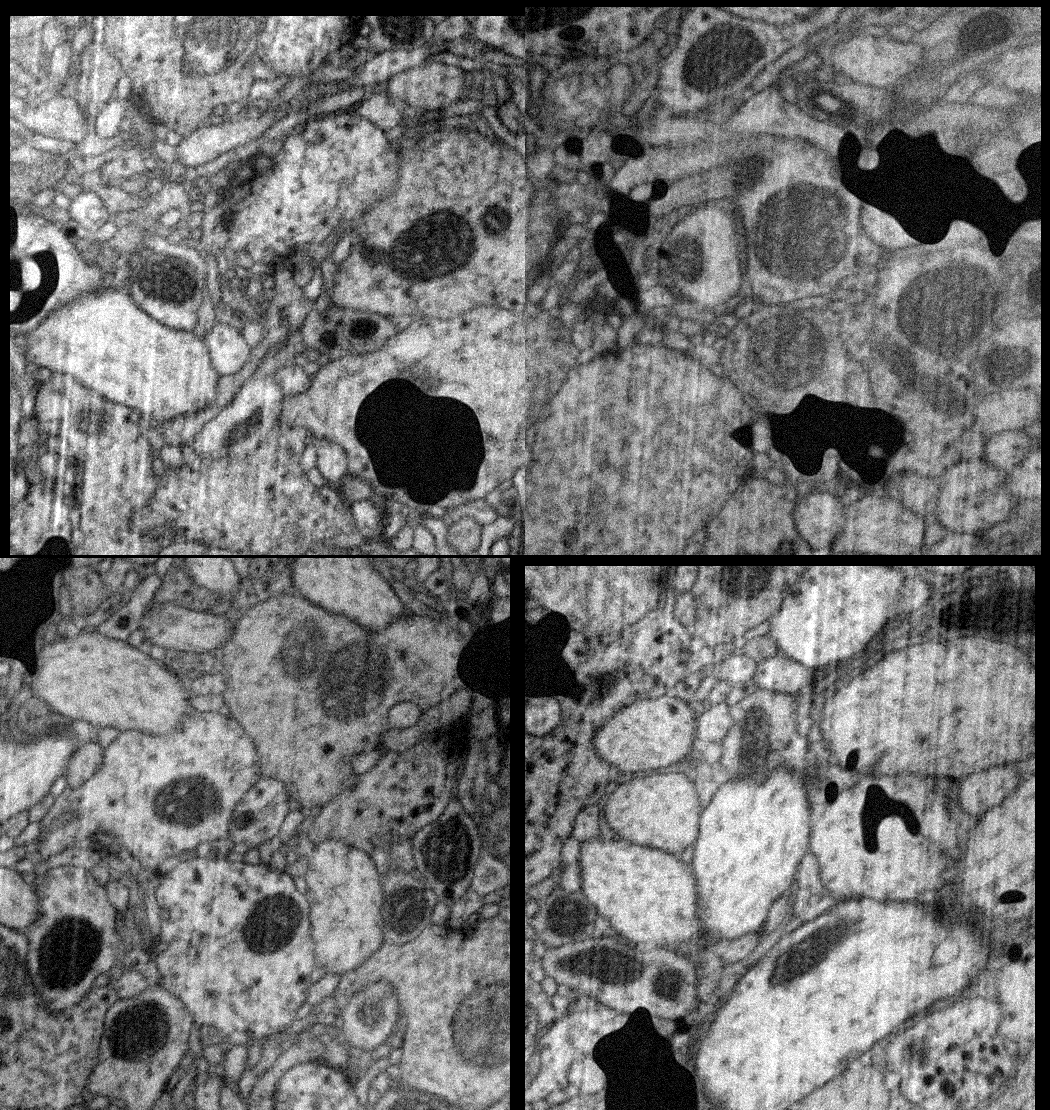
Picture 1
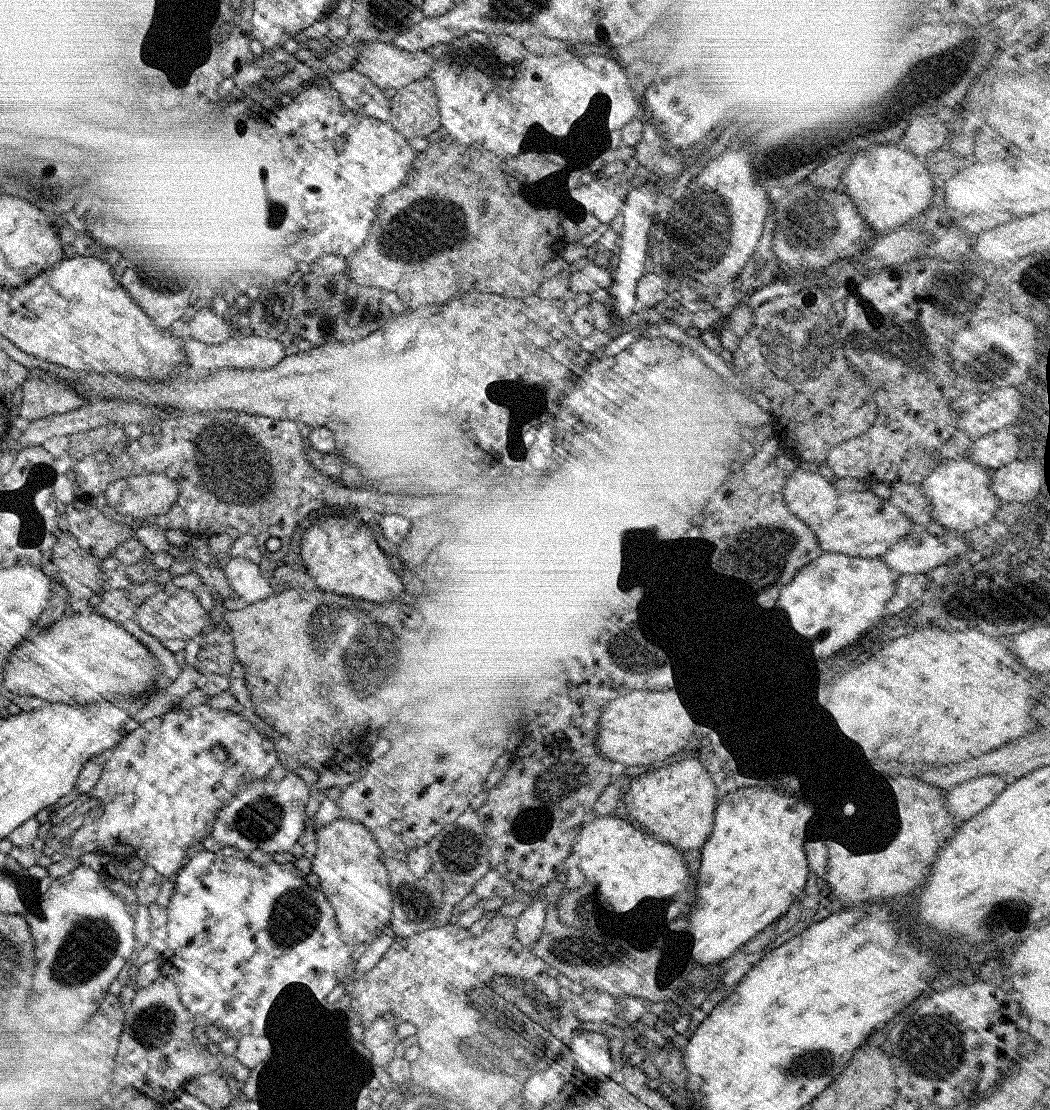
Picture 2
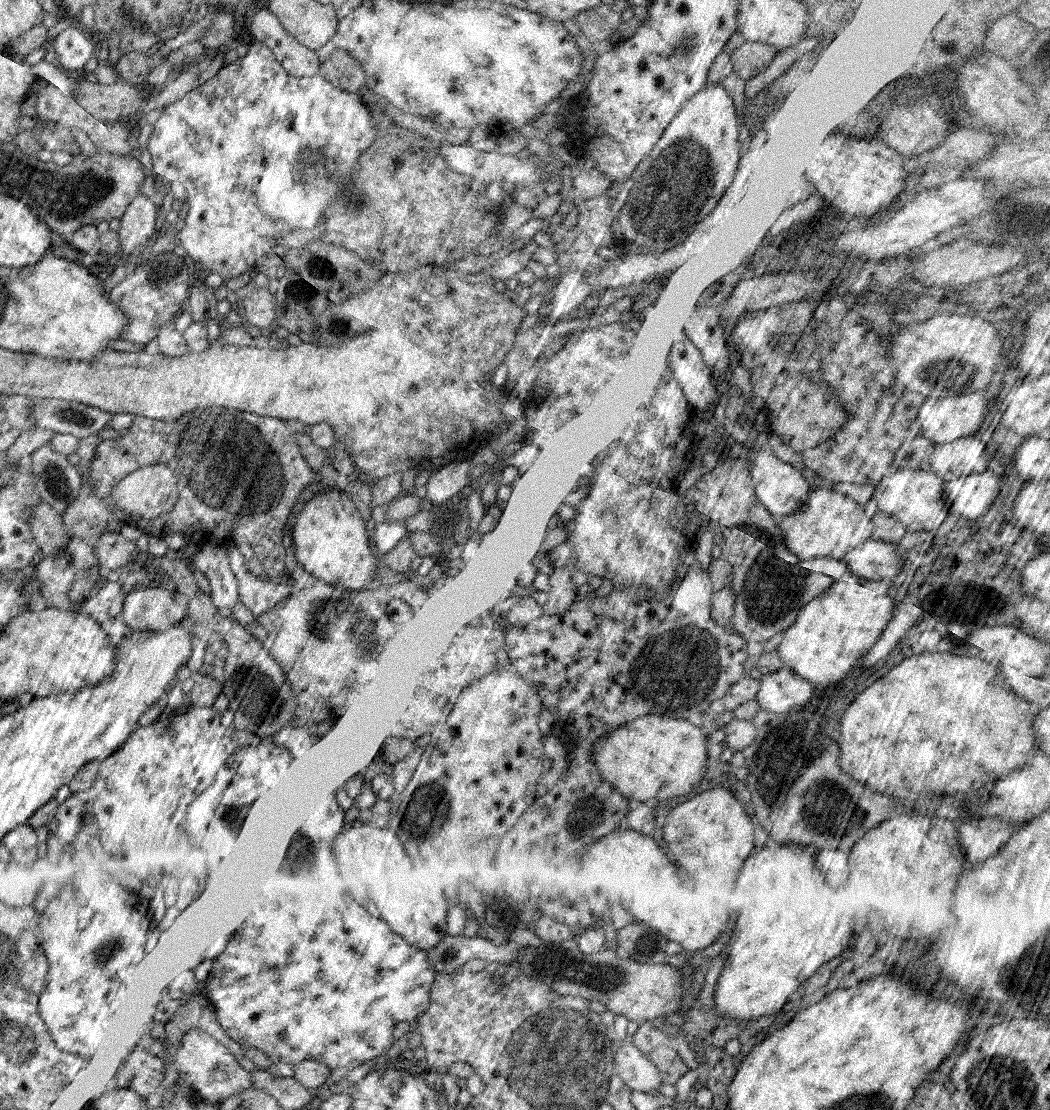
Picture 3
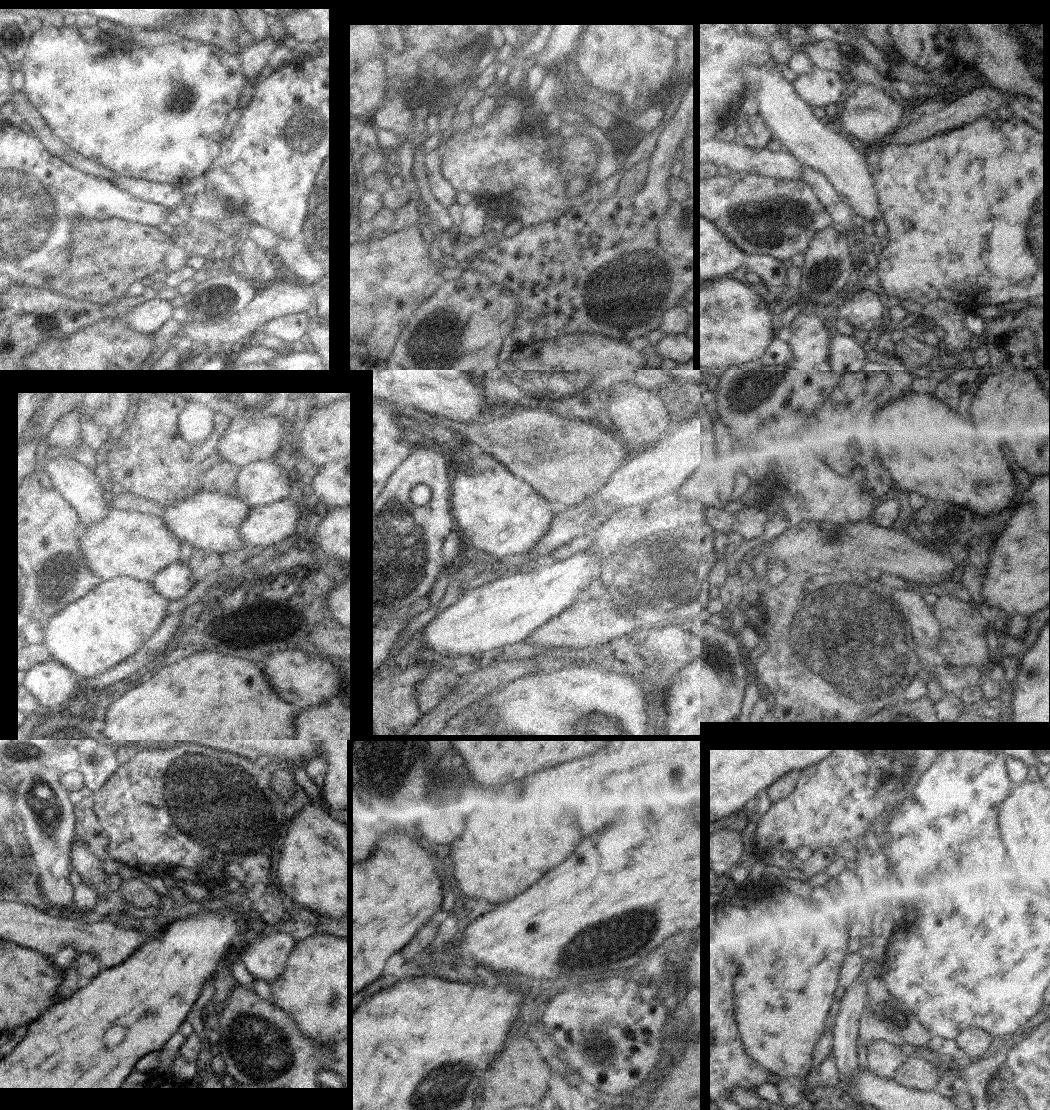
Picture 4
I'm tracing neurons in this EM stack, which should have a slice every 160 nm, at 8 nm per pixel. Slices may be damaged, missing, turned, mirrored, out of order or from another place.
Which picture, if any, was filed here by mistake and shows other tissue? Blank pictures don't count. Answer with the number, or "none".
none

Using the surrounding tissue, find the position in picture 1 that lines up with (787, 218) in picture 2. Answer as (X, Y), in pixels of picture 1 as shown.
(778, 225)

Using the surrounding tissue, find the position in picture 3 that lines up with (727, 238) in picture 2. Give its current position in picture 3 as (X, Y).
(687, 219)

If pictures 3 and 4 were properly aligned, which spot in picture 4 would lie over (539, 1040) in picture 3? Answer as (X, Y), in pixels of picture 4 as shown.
(835, 615)

